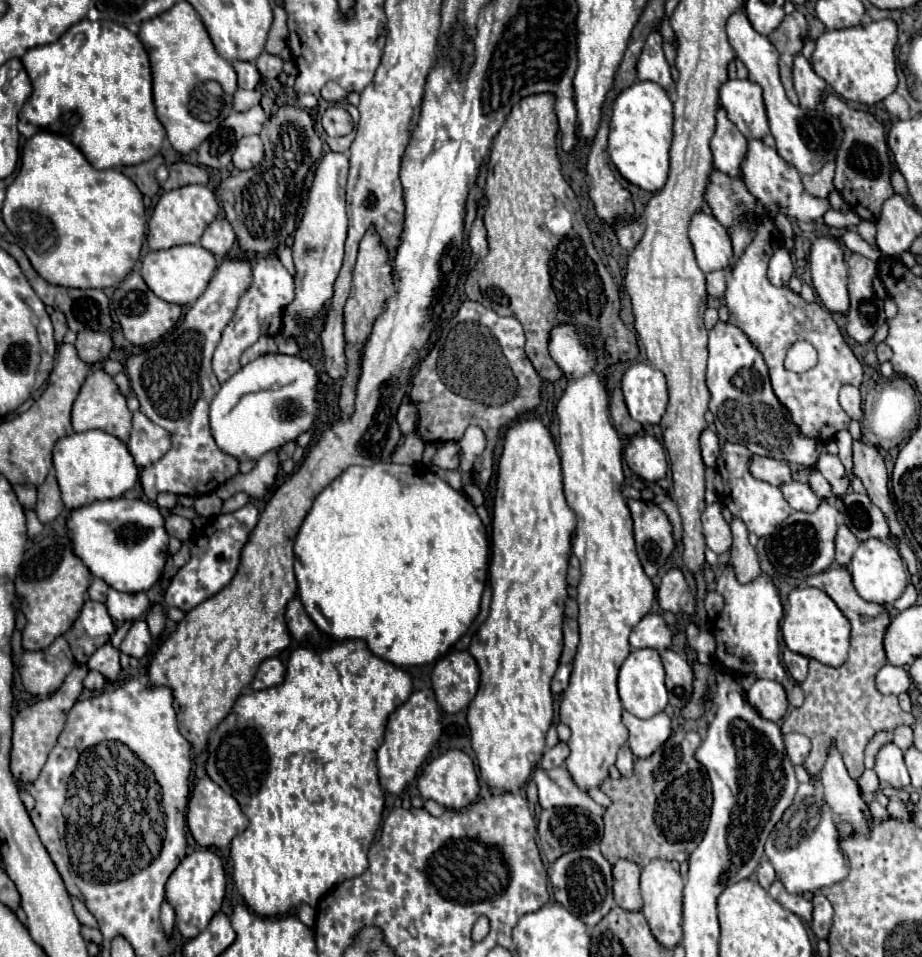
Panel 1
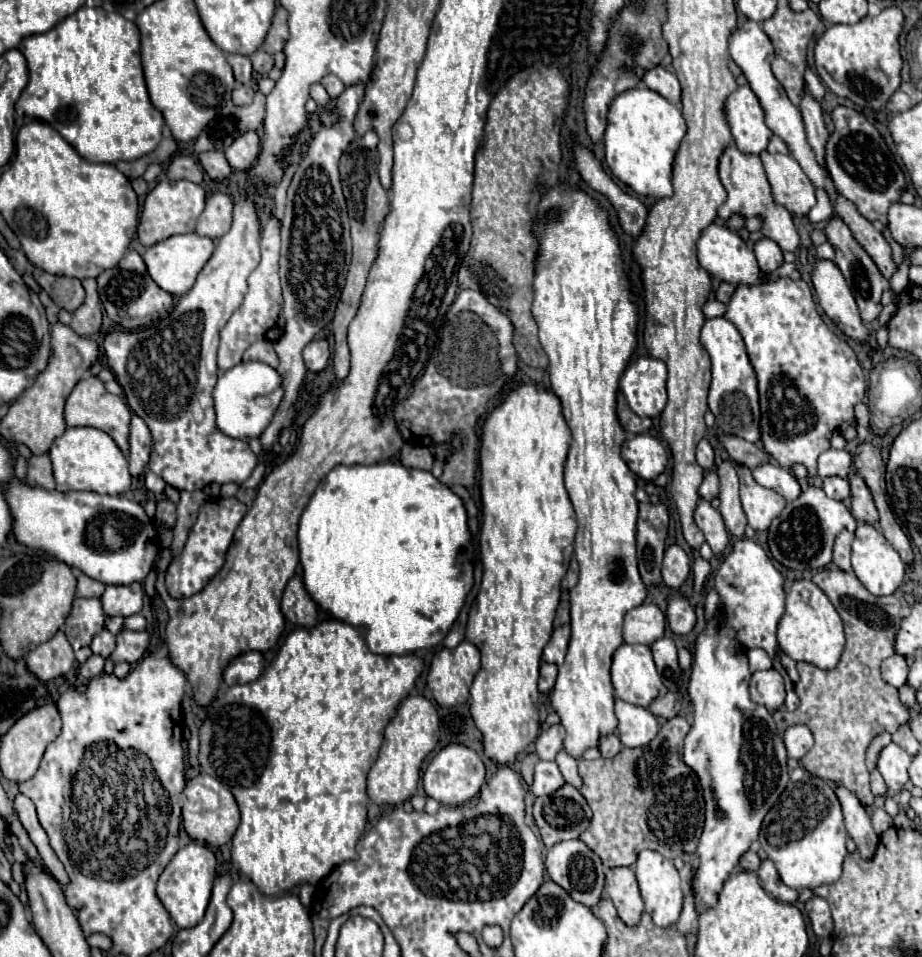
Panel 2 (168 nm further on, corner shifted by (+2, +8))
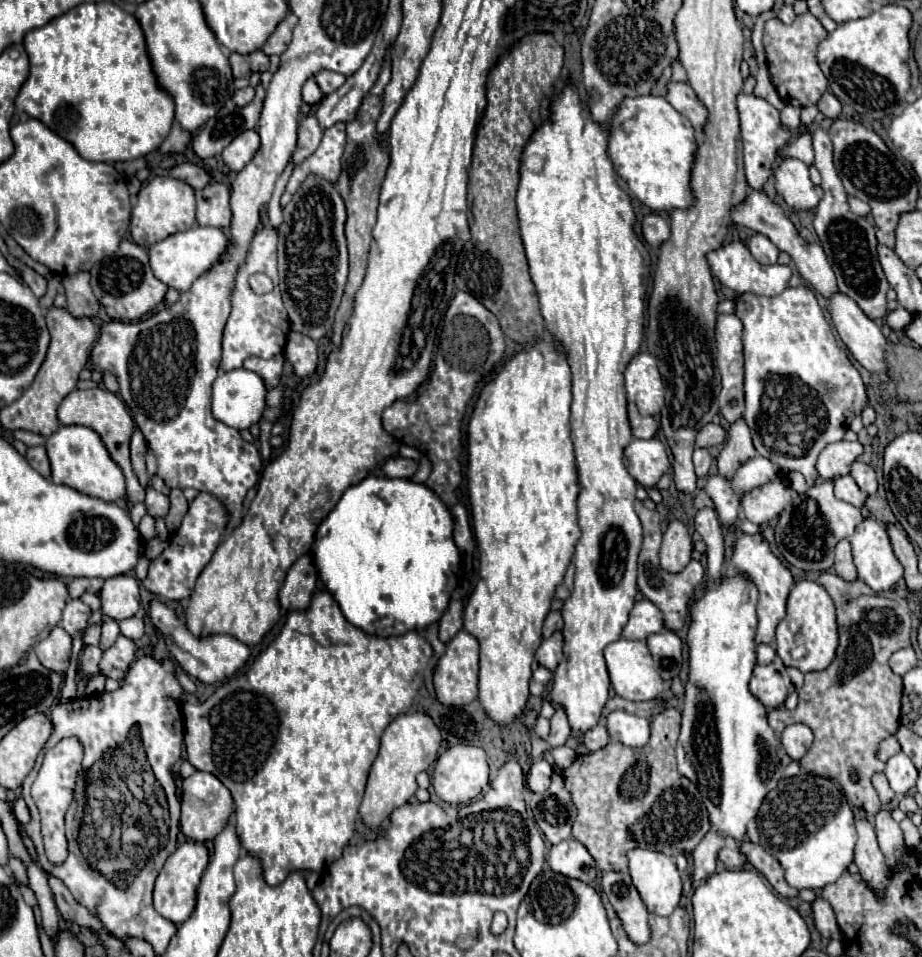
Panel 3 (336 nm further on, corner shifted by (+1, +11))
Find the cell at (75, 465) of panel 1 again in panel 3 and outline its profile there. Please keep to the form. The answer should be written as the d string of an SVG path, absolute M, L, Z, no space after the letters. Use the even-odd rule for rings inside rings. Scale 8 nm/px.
M59 426L59 430L47 438L45 448L51 462L51 480L55 484L75 488L81 494L99 498L103 502L117 502L125 496L125 476L111 460L95 430L87 426Z

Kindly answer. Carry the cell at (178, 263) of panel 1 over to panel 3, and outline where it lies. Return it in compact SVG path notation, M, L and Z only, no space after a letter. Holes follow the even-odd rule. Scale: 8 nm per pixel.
M189 228L185 232L177 232L167 236L165 240L153 244L149 248L149 260L151 260L151 270L153 274L167 286L177 288L179 292L187 292L191 284L203 276L205 272L211 270L211 266L227 252L229 238L221 228Z

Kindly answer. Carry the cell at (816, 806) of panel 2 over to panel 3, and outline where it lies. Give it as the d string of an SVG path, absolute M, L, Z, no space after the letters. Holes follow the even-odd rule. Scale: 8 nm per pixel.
M807 772L783 778L779 786L765 796L757 812L757 828L761 834L759 844L779 860L787 884L797 890L821 890L833 884L853 862L857 842L855 816L839 784L833 780Z

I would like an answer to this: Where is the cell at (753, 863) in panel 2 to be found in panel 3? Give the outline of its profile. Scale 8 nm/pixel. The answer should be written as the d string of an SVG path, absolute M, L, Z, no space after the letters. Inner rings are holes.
M727 846L719 850L717 858L719 858L727 868L741 868L741 866L747 862L745 856L743 856L737 848L727 848Z

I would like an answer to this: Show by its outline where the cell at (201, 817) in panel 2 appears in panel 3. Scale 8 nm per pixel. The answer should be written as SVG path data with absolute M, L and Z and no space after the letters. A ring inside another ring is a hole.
M195 772L181 784L181 832L197 842L213 840L229 822L233 812L233 798L231 792L207 772Z

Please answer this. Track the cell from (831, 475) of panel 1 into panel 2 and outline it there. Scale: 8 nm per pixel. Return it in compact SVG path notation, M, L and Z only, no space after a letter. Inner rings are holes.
M828 449L818 457L818 477L848 477L852 465L852 455L838 449Z

